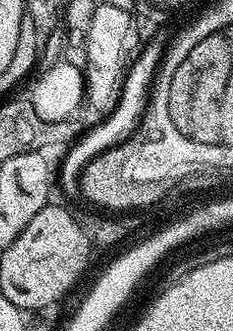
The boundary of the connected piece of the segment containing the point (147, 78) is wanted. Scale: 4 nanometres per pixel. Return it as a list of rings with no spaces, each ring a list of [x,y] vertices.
[[[162,29],[154,34],[146,43],[141,46],[137,55],[129,64],[127,77],[124,79],[122,97],[114,109],[114,113],[105,116],[98,125],[94,126],[86,135],[81,135],[70,145],[72,146],[65,155],[62,165],[58,167],[58,185],[61,192],[75,194],[80,191],[80,177],[85,166],[102,154],[102,152],[123,143],[139,126],[144,115],[150,90],[154,82],[154,77],[159,71],[163,58],[167,52],[168,44],[171,42],[172,33]]]

